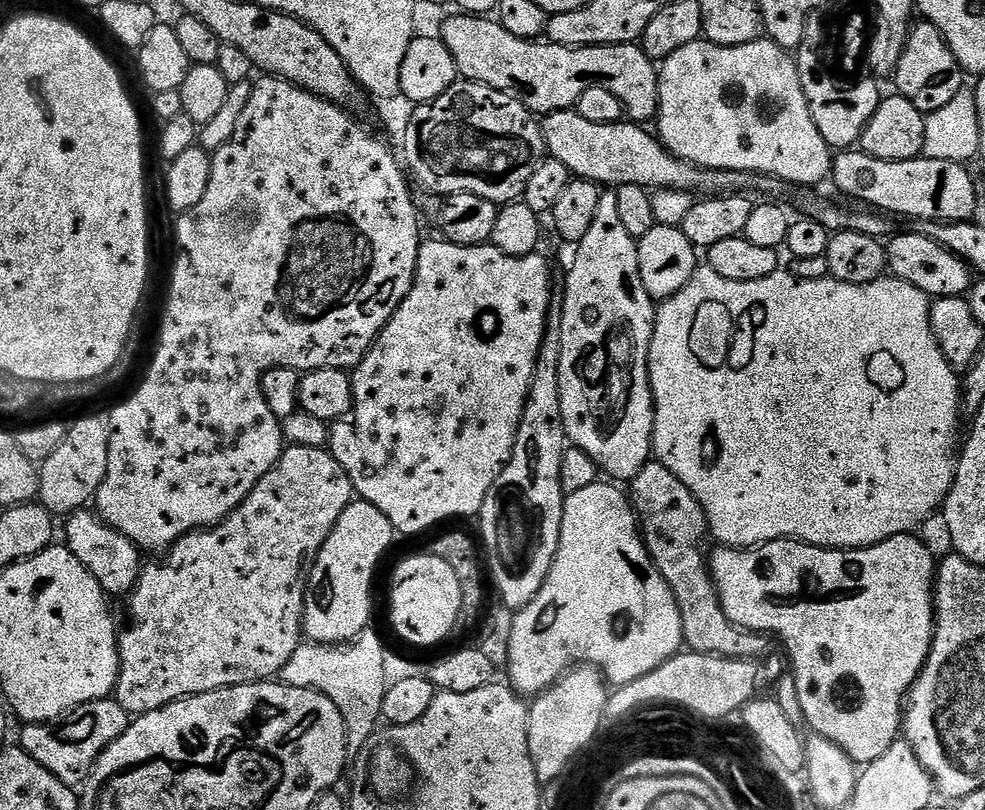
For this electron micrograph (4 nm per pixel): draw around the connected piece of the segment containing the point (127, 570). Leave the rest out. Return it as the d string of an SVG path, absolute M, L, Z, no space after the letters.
M95 511L73 512L63 521L62 536L63 532L68 539L65 540L66 546L72 551L74 558L78 558L78 562L82 562L82 566L86 566L86 570L90 570L94 578L98 578L98 586L102 586L102 590L109 597L127 597L136 587L142 571L141 549L137 548L134 542L130 542L130 538L126 538L121 532L105 524Z

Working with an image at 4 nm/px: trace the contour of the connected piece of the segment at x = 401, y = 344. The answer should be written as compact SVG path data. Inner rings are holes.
M443 238L435 239L425 239L421 243L412 289L406 294L398 310L394 310L394 314L373 342L370 351L351 373L352 428L348 422L340 422L330 432L330 451L342 466L342 470L346 470L355 495L365 500L367 504L373 504L378 510L382 510L382 514L386 514L386 518L392 523L393 529L397 533L405 532L408 536L416 536L419 532L450 519L451 516L475 517L479 513L490 486L494 486L498 474L502 474L502 470L512 456L522 410L528 401L534 362L538 358L538 350L549 327L548 307L552 304L552 272L540 254L507 256L502 254L502 250L492 247L491 243L462 246L451 244L449 240Z

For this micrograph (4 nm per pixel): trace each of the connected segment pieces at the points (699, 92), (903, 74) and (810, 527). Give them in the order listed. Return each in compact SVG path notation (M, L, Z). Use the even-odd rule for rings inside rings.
M703 38L690 42L690 46L682 46L682 50L674 50L659 65L660 77L660 110L654 121L658 139L665 148L668 148L678 158L700 168L713 168L714 170L734 170L735 172L761 172L784 181L785 185L800 184L796 186L812 186L827 181L832 174L833 149L829 148L826 138L818 134L818 126L814 126L814 118L810 118L810 106L806 102L806 94L802 90L800 75L796 69L796 61L785 49L777 46L773 40L761 38L743 44L742 46L718 46Z
M927 22L918 24L908 32L906 50L902 50L894 83L896 83L895 91L899 95L914 102L914 106L918 106L920 112L927 114L934 110L942 110L942 106L946 106L946 102L950 102L954 94L958 94L958 90L965 87L966 73L954 58L950 46L944 40L944 35L932 24Z
M700 266L700 267L697 267L697 270L696 270L696 272L695 272L695 273L694 273L694 275L693 275L693 276L692 276L692 277L691 277L691 278L690 278L690 282L689 282L689 283L688 283L688 284L687 284L687 285L686 285L686 286L685 286L685 287L684 287L684 288L683 288L683 289L682 289L682 290L678 290L678 294L674 294L674 295L673 295L673 296L672 296L672 297L670 297L670 298L669 298L669 299L668 299L668 300L666 300L666 301L663 301L663 303L661 303L661 304L660 304L660 305L659 305L659 307L657 307L657 310L656 310L656 325L655 325L655 326L654 326L654 334L653 334L653 335L652 335L652 341L651 341L651 342L650 342L650 354L649 354L649 355L648 355L648 377L649 377L649 378L650 378L650 386L651 386L651 387L652 387L652 405L653 405L653 406L654 406L654 426L653 426L653 427L652 427L652 451L653 451L653 453L654 453L654 456L655 456L655 459L656 459L656 460L657 460L657 461L658 461L658 462L659 462L659 463L660 463L660 464L661 464L661 465L662 465L662 466L666 466L666 467L667 467L667 468L669 468L669 470L670 470L670 471L672 471L672 472L673 472L673 473L674 473L674 475L676 475L676 477L677 477L677 478L678 478L678 482L682 482L682 486L686 486L686 490L690 490L690 494L691 494L691 495L692 495L692 497L694 497L694 499L695 499L695 500L696 500L696 501L698 501L698 502L699 502L699 503L700 503L700 505L701 505L701 506L702 506L702 510L703 510L703 511L704 511L704 513L705 513L705 514L706 514L706 518L707 518L707 519L708 519L708 531L709 531L709 533L710 533L710 536L711 536L711 539L713 539L713 538L714 538L714 539L716 539L716 540L717 540L717 541L716 541L716 542L715 542L715 543L716 543L716 544L717 544L717 545L720 545L720 546L723 546L723 547L725 547L725 548L738 548L738 549L741 549L741 550L743 550L743 549L745 549L745 548L756 548L756 547L757 547L757 546L758 546L758 545L760 545L760 544L767 544L767 543L768 543L768 541L769 541L769 540L800 540L800 541L801 541L801 542L802 542L802 543L803 543L803 544L813 544L813 545L814 545L814 546L818 546L818 547L819 547L819 548L869 548L869 547L870 547L870 546L874 546L874 545L875 545L875 544L877 544L877 543L878 543L878 542L882 542L882 541L883 541L883 540L885 540L885 539L886 539L886 538L890 538L890 537L891 537L891 536L903 536L903 535L905 535L905 534L908 534L908 533L911 533L911 532L912 532L912 531L913 531L913 530L916 530L916 527L918 527L918 526L919 526L919 524L920 524L920 523L922 523L922 522L923 522L923 520L928 520L928 519L930 519L930 518L931 518L931 516L932 516L932 515L934 515L934 514L935 514L935 512L936 512L936 515L937 515L937 513L939 513L939 512L940 512L940 511L941 511L941 509L943 509L943 506L944 506L944 499L946 499L946 497L947 497L947 496L948 496L948 491L949 491L949 490L950 490L950 486L951 486L951 485L952 485L952 483L953 483L953 482L954 482L954 474L955 474L955 473L956 473L956 461L957 461L957 459L958 459L958 452L957 452L957 448L958 448L958 440L957 440L957 444L956 444L956 435L958 435L958 434L959 434L959 432L960 432L960 435L961 435L961 432L962 432L962 424L961 424L961 428L960 428L960 416L961 416L961 417L962 417L962 380L961 380L961 377L960 377L960 376L959 376L959 375L958 375L958 373L957 373L957 371L956 371L956 369L955 369L955 368L952 368L952 367L951 367L951 366L950 366L950 362L946 362L946 354L942 354L942 350L941 350L941 349L940 349L940 347L939 347L939 346L938 346L938 342L937 342L937 341L936 341L936 339L935 339L935 338L934 338L934 330L933 330L933 329L932 329L932 327L931 327L931 326L930 326L930 310L931 310L931 309L932 309L932 300L931 300L931 299L930 299L930 297L929 297L929 296L927 296L927 294L925 294L925 292L923 292L923 291L922 291L922 290L918 290L918 286L910 286L910 282L906 282L906 281L905 281L905 280L897 280L897 279L896 279L896 277L895 277L895 276L893 276L893 275L891 275L891 274L888 274L888 275L885 275L885 276L884 276L884 277L883 277L883 278L881 278L881 279L878 279L878 280L875 280L875 281L874 281L874 282L866 282L866 283L865 283L865 284L851 284L851 283L850 283L850 282L842 282L842 281L841 281L841 280L834 280L834 279L831 279L831 278L829 278L829 279L826 279L826 280L800 280L800 279L798 279L798 278L797 278L797 276L793 276L793 275L792 275L792 273L791 273L791 271L788 271L788 270L777 270L777 272L775 272L775 273L774 273L774 274L770 274L770 275L769 275L769 276L767 276L767 277L766 277L766 278L758 278L758 279L757 279L757 280L755 280L755 281L754 281L754 282L730 282L730 278L722 278L722 274L714 274L714 270L713 270L713 269L712 269L712 268L709 268L709 267L707 267L707 266Z

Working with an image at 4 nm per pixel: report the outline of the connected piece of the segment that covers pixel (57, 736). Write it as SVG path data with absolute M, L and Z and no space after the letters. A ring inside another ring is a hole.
M115 698L86 702L50 724L24 724L18 747L26 750L38 766L44 766L64 784L83 785L89 770L109 746L126 731L130 717Z

